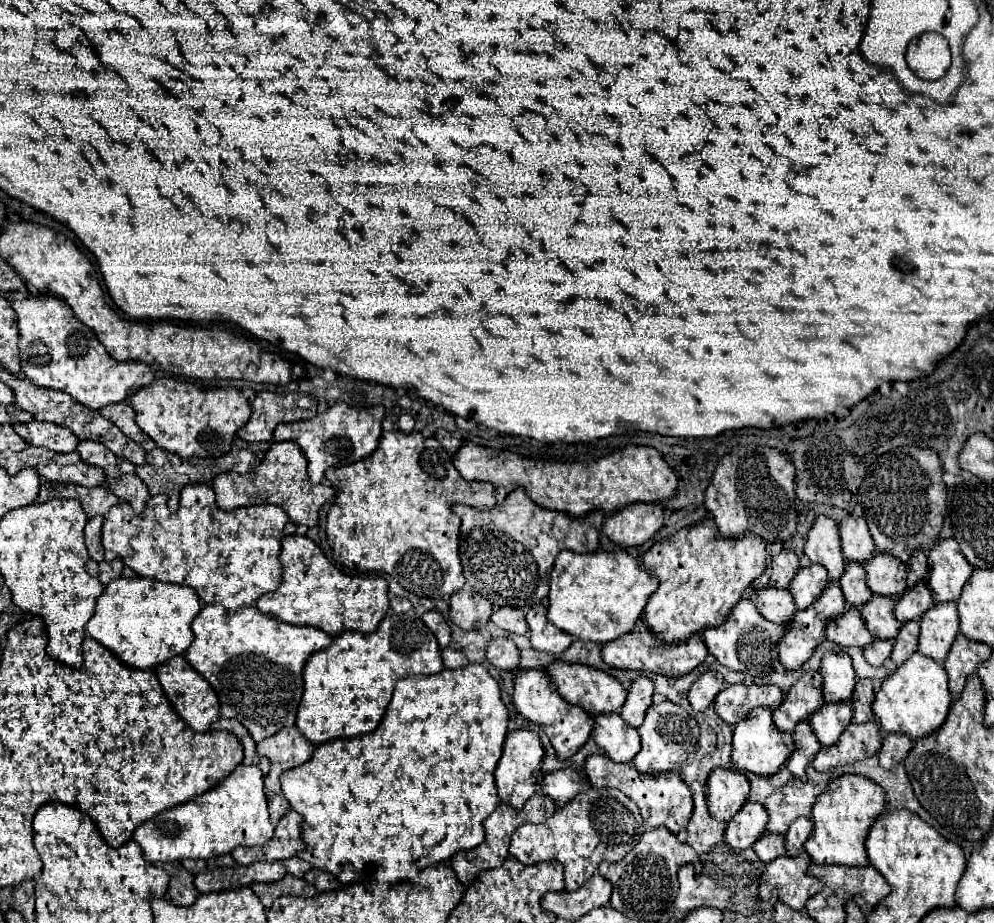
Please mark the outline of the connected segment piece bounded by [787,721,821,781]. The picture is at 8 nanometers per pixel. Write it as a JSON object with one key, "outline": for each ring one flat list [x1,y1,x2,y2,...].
{"outline":[[801,723,797,725,797,731,793,733,793,739,795,739,795,751,793,751,793,757,789,759,789,765,787,769,801,781,807,779,805,775,805,769,807,765,813,763,813,757,819,753,821,749,821,743,817,741,813,729,809,727,809,723]]}

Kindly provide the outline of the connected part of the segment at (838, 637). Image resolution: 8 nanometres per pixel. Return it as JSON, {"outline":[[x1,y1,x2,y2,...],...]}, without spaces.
{"outline":[[847,609,845,617,837,617,837,621,829,621,829,629,825,631,827,639,837,643,839,647,867,647,875,641,875,637,865,627,865,621,859,611]]}

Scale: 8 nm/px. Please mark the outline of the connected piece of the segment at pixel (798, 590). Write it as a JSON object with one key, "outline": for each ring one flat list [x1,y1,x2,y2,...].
{"outline":[[809,565,797,573,797,577,789,585,789,591,795,599,797,609,807,609,811,603,815,603,821,597,825,587,827,587,825,567]]}

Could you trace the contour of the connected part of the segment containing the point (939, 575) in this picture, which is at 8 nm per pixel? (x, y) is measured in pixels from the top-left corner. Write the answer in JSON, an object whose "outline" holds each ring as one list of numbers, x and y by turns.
{"outline":[[941,539,929,551,929,589,935,603,957,601,963,593,963,585,973,573,955,539]]}

